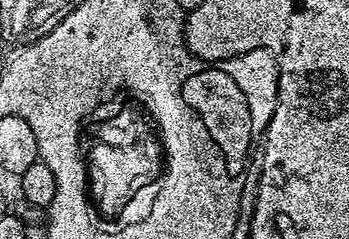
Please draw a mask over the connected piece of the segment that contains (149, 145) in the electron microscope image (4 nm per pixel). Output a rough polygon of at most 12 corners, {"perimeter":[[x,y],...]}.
{"perimeter":[[148,110],[148,142],[88,148],[89,212],[106,222],[169,177],[168,142]]}

